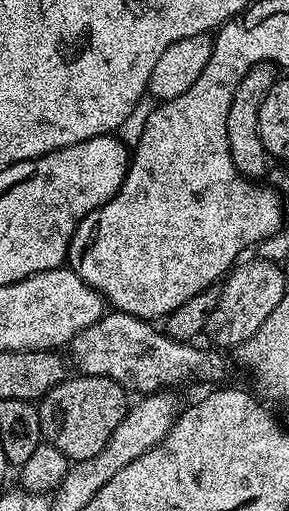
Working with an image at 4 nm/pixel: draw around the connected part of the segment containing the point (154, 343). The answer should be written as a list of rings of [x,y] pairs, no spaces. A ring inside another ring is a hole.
[[[119,312],[105,313],[99,321],[89,328],[83,329],[81,333],[72,338],[68,346],[68,352],[75,369],[86,375],[106,376],[114,380],[125,392],[131,392],[136,396],[155,394],[176,388],[179,382],[216,382],[212,384],[224,384],[228,378],[228,362],[223,358],[221,351],[216,348],[203,350],[200,344],[190,342],[179,342],[174,340],[163,329],[155,330],[151,321],[121,314]]]

